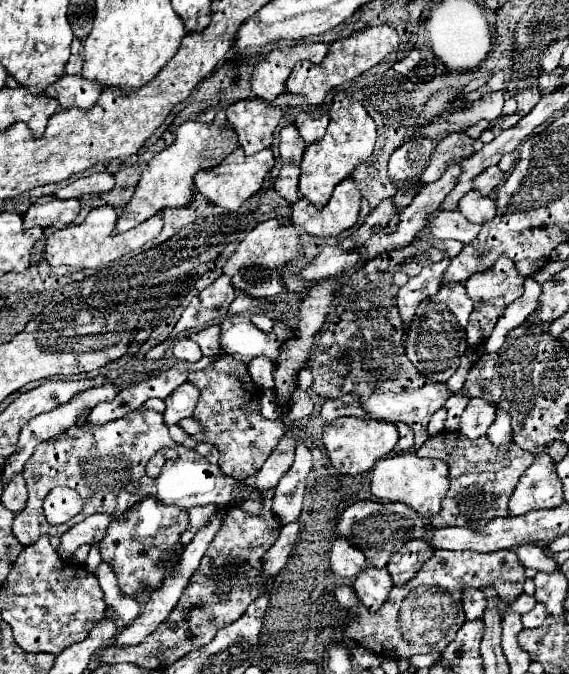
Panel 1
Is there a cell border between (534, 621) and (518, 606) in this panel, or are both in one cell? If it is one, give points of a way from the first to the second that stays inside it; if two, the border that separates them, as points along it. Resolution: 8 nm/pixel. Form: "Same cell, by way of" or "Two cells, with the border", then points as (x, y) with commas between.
Two cells, with the border (522, 616), (525, 615), (525, 613), (529, 613), (529, 611), (533, 609), (533, 607), (535, 607), (535, 605), (538, 602)

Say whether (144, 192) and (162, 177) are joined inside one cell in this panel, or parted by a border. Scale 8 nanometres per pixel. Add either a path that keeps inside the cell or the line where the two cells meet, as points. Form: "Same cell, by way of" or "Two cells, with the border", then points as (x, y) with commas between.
Same cell, by way of (152, 182)

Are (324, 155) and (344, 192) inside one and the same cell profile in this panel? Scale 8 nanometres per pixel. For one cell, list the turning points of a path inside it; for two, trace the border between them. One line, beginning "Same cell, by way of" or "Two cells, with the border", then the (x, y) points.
Two cells, with the border (300, 198), (308, 199), (318, 210), (324, 209), (335, 187), (351, 176)

